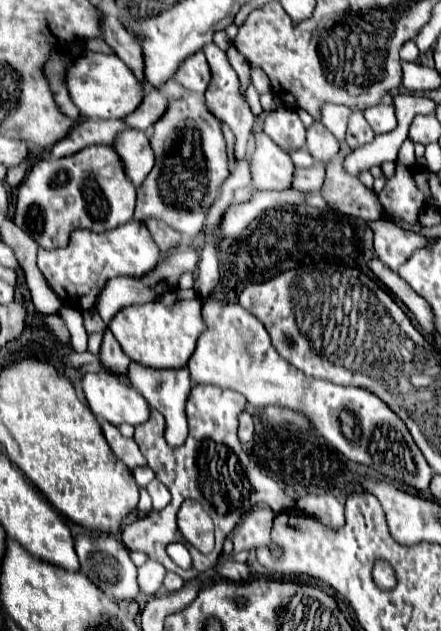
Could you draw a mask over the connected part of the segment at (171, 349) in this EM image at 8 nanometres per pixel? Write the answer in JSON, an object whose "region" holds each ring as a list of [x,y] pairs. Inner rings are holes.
{"region":[[[173,289],[171,293],[161,293],[149,303],[123,307],[113,317],[109,329],[113,331],[115,339],[121,343],[131,361],[157,369],[177,369],[189,363],[195,351],[195,343],[207,327],[203,323],[201,299],[197,297],[197,293],[177,293]],[[181,311],[193,313],[193,325],[185,325],[185,313]]]}

